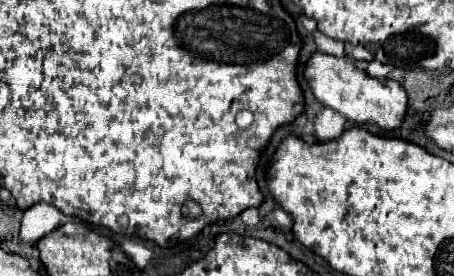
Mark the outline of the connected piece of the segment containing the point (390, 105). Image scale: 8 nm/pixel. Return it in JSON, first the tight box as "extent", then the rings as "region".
{"extent":[305,52,407,130],"region":[[[321,52],[313,54],[305,66],[305,80],[309,82],[315,98],[321,104],[343,114],[351,122],[357,124],[373,122],[383,130],[397,130],[405,120],[407,112],[405,88],[397,80],[369,76],[363,68],[359,68],[355,62],[349,62],[347,58],[337,58]]]}

